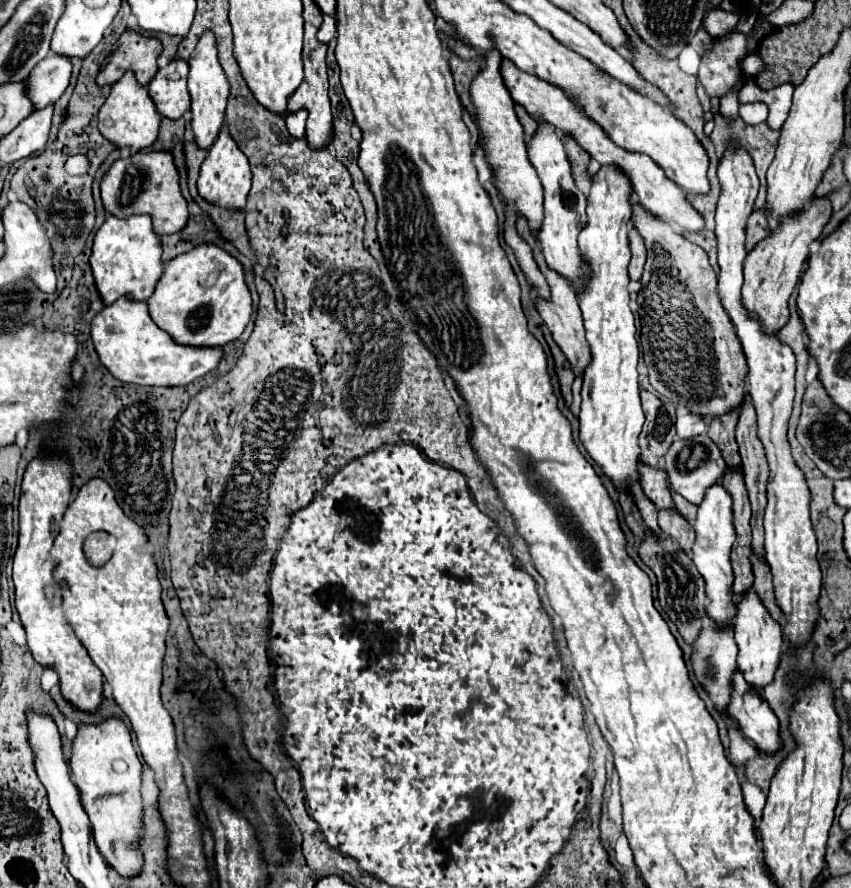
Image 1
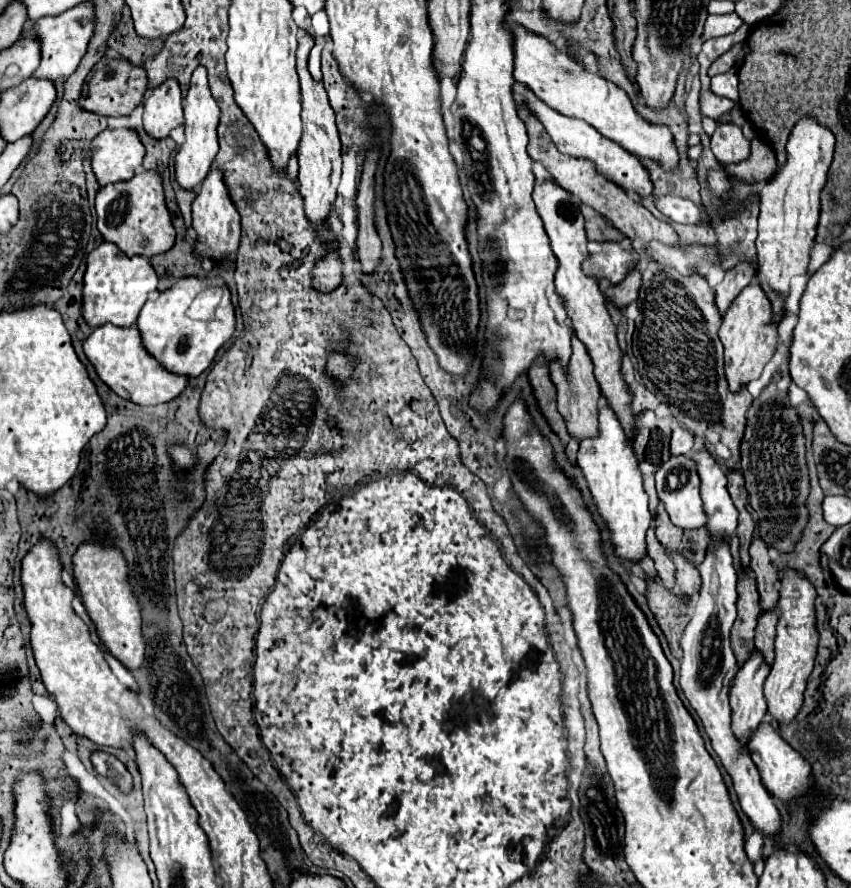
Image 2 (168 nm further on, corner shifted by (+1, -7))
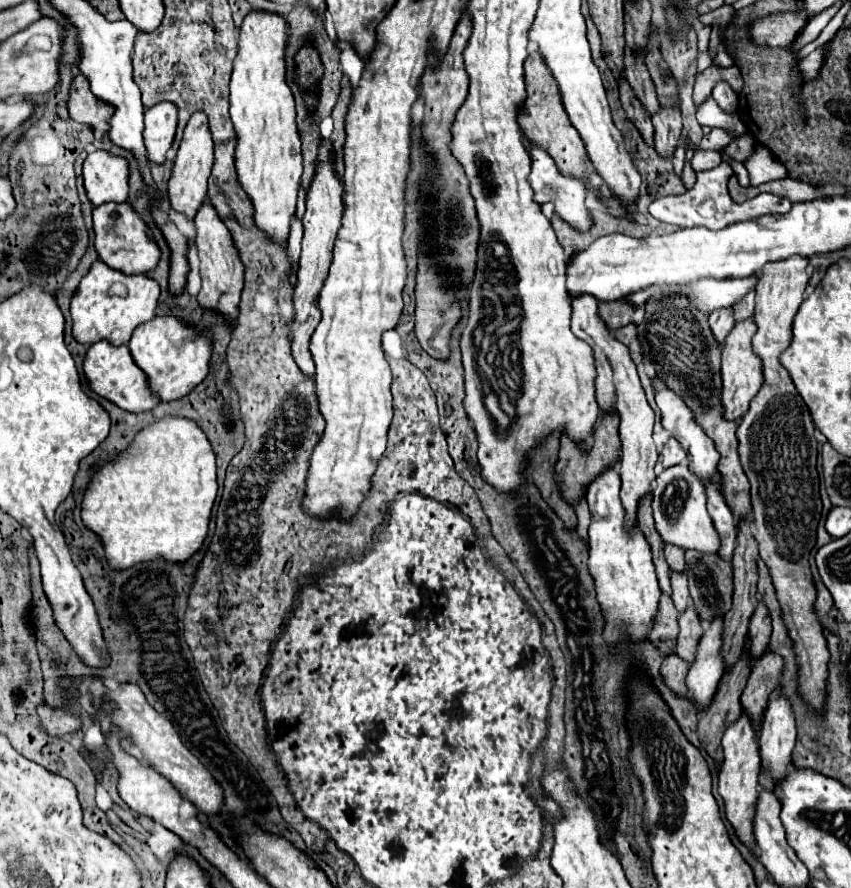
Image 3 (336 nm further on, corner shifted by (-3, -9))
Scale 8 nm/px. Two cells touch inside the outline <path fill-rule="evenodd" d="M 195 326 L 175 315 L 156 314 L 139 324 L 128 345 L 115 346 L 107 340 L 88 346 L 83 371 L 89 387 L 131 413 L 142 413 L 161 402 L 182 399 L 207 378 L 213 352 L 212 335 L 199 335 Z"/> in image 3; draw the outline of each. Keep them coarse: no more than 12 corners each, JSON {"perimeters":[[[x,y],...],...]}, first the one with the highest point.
{"perimeters":[[[175,315],[139,324],[130,353],[162,402],[207,378],[212,335]],[[128,345],[88,346],[90,389],[139,414],[162,402]]]}

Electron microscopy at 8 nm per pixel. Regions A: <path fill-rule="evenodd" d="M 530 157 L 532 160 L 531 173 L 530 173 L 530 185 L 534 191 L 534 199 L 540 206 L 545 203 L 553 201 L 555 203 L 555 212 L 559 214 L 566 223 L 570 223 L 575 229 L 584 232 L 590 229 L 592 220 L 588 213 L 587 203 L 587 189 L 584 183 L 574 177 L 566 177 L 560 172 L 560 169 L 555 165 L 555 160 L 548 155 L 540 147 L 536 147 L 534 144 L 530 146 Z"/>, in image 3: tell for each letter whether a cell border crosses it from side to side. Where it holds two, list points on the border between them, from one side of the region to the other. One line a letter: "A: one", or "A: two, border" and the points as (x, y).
A: one

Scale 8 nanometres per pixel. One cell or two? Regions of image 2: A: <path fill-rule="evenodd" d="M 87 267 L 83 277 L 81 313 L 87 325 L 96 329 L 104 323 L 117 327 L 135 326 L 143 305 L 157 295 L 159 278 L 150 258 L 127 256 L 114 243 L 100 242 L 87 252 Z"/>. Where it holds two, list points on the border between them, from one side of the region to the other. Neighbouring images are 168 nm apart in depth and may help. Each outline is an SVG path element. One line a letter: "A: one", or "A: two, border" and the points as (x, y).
A: one

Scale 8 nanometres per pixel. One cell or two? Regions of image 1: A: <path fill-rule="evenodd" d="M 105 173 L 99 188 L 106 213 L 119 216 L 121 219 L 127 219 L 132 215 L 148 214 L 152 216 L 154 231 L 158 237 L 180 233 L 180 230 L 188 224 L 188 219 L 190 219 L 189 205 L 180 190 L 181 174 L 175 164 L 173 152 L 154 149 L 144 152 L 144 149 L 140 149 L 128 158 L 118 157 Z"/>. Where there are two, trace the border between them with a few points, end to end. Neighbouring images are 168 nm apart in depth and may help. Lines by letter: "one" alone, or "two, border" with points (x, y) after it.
A: one

